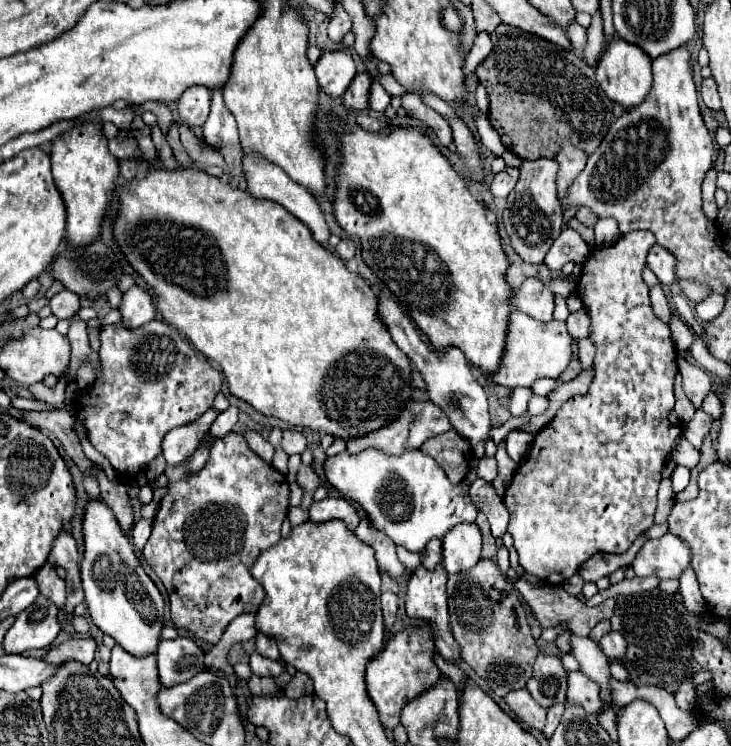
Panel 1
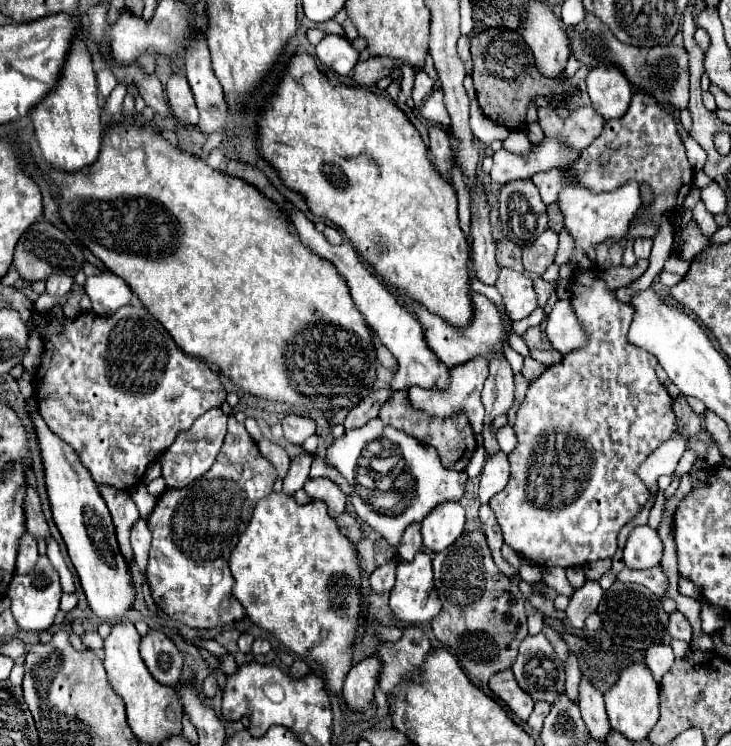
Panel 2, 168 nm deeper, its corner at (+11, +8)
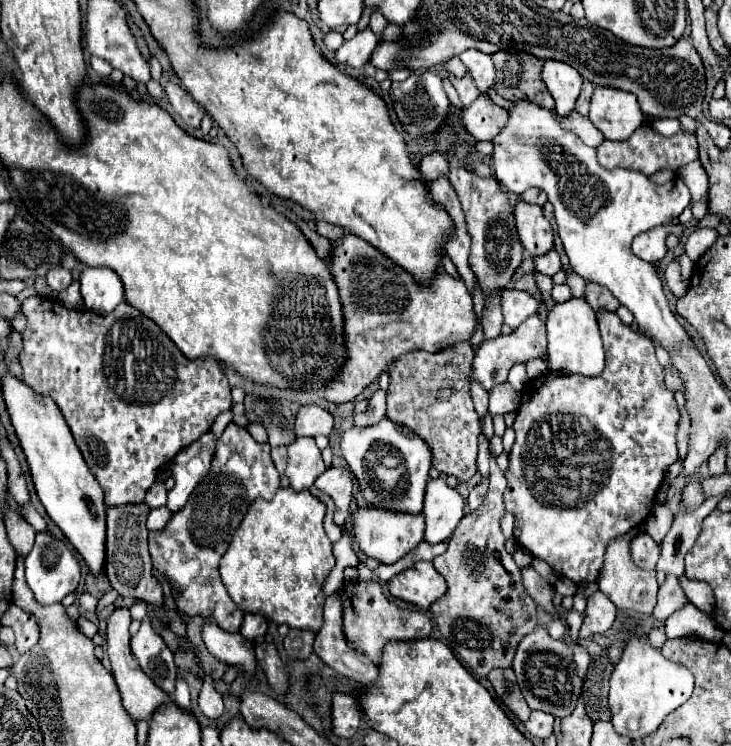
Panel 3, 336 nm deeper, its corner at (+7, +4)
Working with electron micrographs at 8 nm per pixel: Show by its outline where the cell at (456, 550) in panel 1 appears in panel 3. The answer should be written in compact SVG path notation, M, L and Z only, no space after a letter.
M429 479L427 481L427 491L425 491L425 507L423 507L423 515L425 515L425 541L435 545L435 543L443 543L447 541L453 531L457 529L459 521L465 517L465 499L451 487L447 487L445 479Z

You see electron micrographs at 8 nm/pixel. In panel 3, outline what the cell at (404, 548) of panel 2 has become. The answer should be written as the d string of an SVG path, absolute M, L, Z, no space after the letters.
M359 509L359 511L353 511L353 521L355 521L353 537L357 545L367 557L379 559L381 563L399 561L423 541L423 531L425 531L423 515L393 513L393 511L383 511L383 509Z

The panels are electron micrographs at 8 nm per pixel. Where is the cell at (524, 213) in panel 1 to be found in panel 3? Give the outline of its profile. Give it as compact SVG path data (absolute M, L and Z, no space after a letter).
M519 199L513 217L521 243L531 255L547 253L553 247L551 223L543 217L543 209L539 205L529 205Z

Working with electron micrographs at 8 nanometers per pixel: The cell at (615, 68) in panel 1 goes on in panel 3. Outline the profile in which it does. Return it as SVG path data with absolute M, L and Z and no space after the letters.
M595 87L589 119L611 141L625 141L645 121L637 97L613 87Z

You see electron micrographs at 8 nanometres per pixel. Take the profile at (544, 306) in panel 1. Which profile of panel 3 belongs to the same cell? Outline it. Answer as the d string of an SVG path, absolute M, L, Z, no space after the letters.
M519 289L503 291L503 319L513 329L517 329L525 319L537 313L537 307L539 301L527 291L519 291Z

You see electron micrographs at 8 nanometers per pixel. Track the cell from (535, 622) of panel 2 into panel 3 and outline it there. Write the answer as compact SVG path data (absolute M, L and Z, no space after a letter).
M563 620L561 621L550 621L546 624L546 629L548 633L554 638L554 639L561 639L562 636L566 633L568 626L567 623Z

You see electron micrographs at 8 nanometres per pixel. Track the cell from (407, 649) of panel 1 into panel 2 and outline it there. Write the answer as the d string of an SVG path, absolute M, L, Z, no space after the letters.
M373 657L363 659L359 665L351 667L343 681L343 699L345 705L351 711L367 711L371 701L373 701L373 689L377 685L377 675L379 675L379 661Z

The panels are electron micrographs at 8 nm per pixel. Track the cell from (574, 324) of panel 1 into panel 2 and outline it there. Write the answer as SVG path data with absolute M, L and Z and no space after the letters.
M561 299L555 303L553 311L547 319L547 337L555 351L561 355L573 353L587 343L587 335L575 315L575 309L569 299Z

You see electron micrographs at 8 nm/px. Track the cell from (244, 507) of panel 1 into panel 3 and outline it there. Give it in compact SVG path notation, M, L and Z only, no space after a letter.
M229 423L219 437L209 473L213 473L213 479L195 487L187 505L171 515L167 527L149 533L149 553L153 559L153 571L171 585L177 611L189 617L211 619L221 629L239 633L245 613L233 605L219 575L219 561L229 549L229 541L253 501L257 497L269 501L281 487L281 475L271 459L269 445L257 443L247 427L235 423Z

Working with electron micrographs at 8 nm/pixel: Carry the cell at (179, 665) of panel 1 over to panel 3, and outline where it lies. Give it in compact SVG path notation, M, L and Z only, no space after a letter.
M143 621L139 633L131 637L131 649L139 659L141 669L153 679L153 683L171 695L177 683L177 665L173 661L173 651L165 645L163 637L153 631L149 621Z

